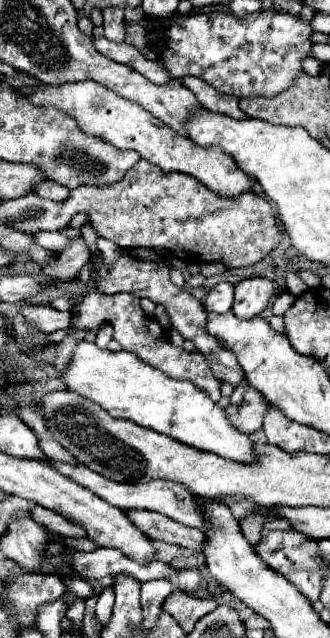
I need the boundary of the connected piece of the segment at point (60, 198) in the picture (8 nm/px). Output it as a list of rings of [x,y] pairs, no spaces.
[[[47,180],[47,182],[43,182],[35,188],[35,194],[39,194],[41,198],[49,198],[53,202],[65,202],[69,198],[71,190],[67,186],[61,186],[61,184],[53,182],[53,180]]]

